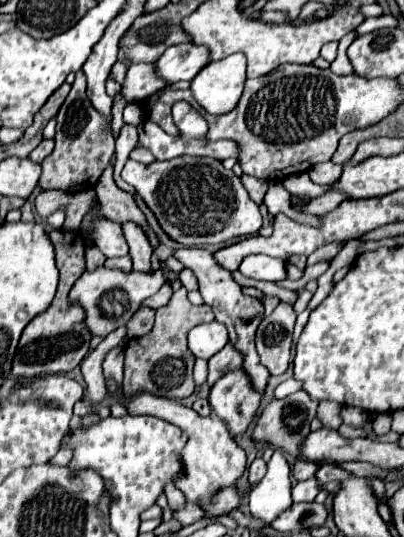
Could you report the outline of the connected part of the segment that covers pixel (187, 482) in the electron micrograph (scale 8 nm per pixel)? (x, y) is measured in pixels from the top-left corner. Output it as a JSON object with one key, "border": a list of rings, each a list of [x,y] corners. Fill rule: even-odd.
{"border":[[[138,393],[136,397],[126,399],[124,405],[128,407],[128,413],[132,415],[156,415],[168,423],[178,425],[182,431],[188,433],[190,441],[182,449],[180,457],[184,461],[184,477],[176,483],[176,487],[186,495],[186,499],[198,507],[212,503],[212,497],[222,487],[234,487],[236,481],[246,471],[246,453],[238,447],[234,437],[228,433],[228,427],[222,419],[216,419],[214,415],[202,417],[194,409],[188,409],[172,399],[156,397],[152,393]]]}

